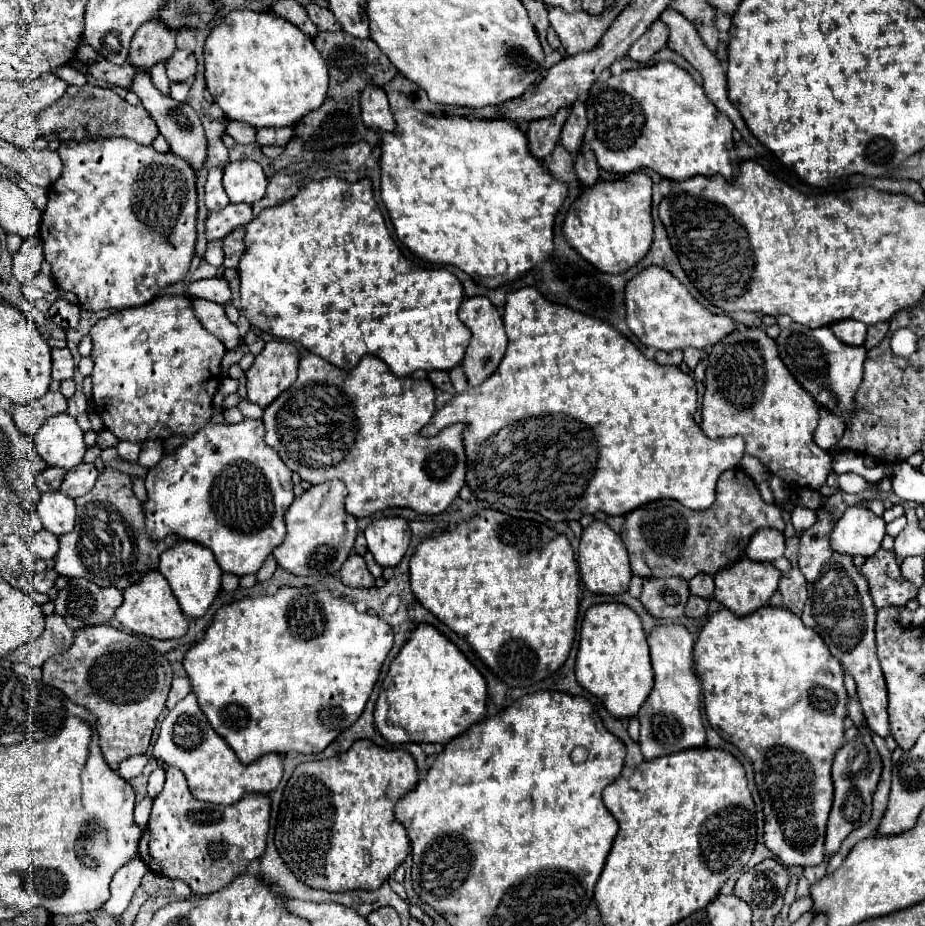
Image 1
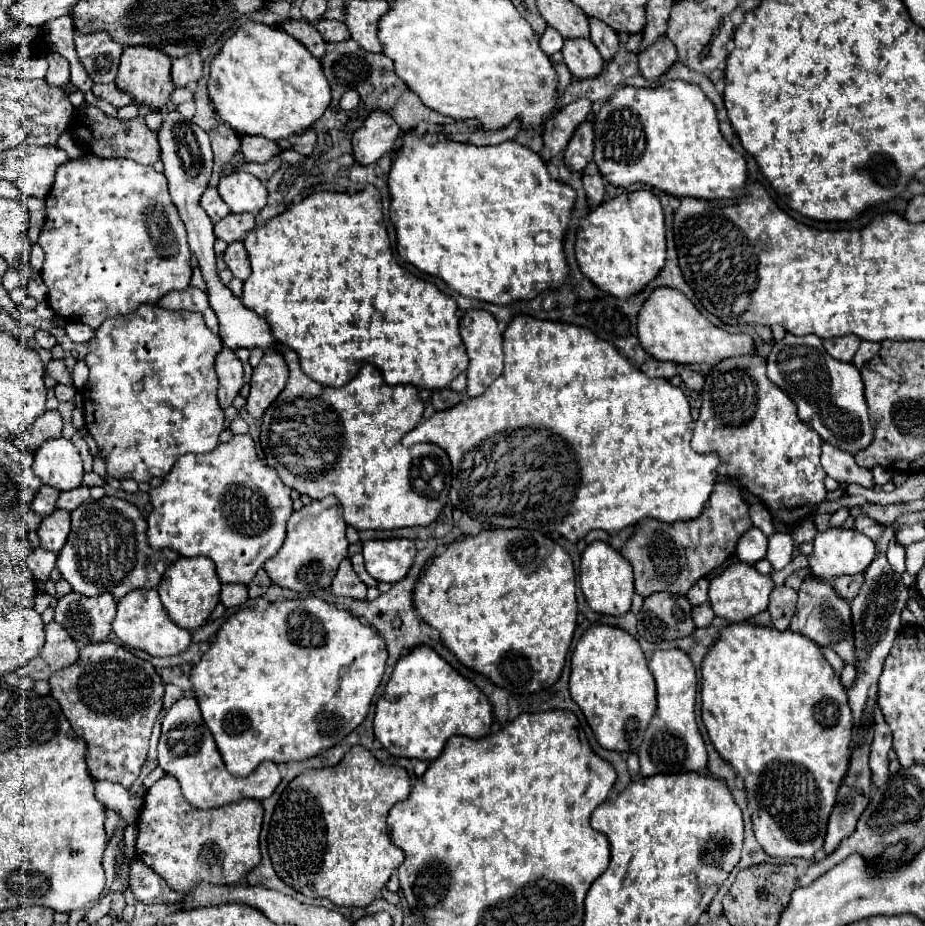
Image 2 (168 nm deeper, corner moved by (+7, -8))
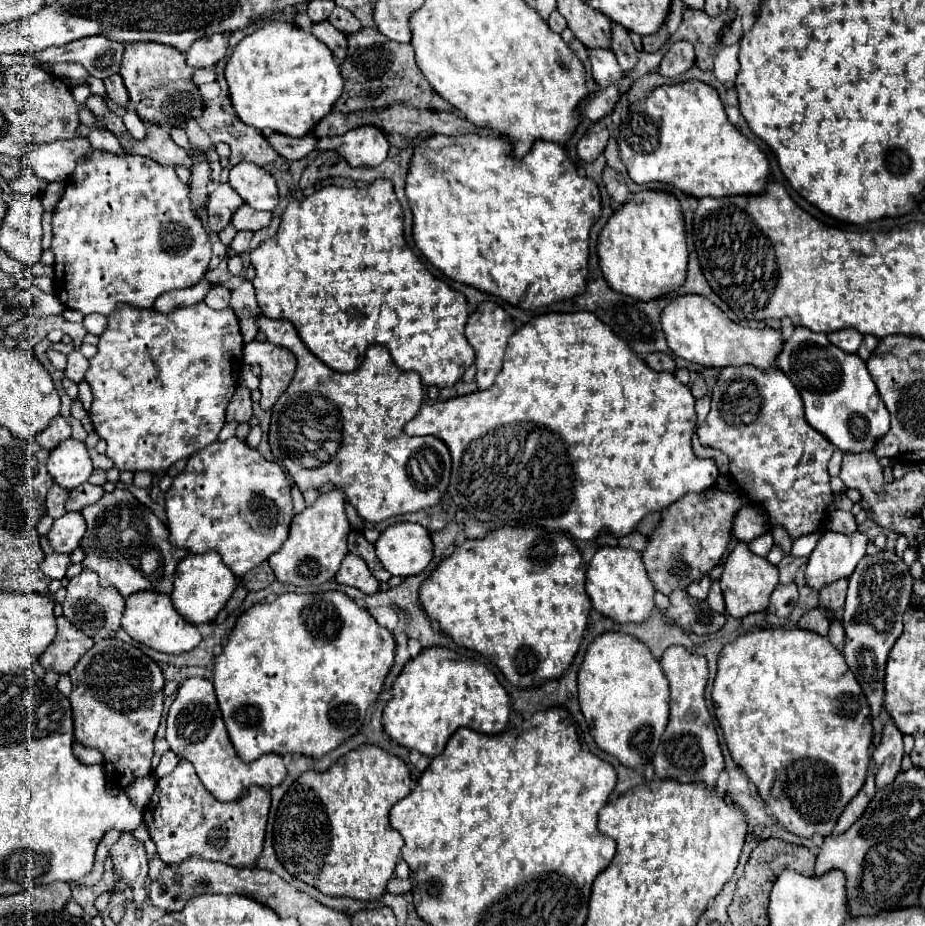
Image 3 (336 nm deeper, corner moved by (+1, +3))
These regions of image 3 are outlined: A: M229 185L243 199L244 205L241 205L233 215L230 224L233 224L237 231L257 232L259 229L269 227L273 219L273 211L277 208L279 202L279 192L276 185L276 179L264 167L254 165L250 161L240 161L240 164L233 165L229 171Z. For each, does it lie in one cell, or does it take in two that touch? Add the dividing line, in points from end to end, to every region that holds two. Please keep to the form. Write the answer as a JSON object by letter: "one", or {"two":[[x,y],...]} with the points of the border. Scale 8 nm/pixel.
{"A":{"two":[[244,204],[246,203],[256,210],[269,210],[272,212]]}}

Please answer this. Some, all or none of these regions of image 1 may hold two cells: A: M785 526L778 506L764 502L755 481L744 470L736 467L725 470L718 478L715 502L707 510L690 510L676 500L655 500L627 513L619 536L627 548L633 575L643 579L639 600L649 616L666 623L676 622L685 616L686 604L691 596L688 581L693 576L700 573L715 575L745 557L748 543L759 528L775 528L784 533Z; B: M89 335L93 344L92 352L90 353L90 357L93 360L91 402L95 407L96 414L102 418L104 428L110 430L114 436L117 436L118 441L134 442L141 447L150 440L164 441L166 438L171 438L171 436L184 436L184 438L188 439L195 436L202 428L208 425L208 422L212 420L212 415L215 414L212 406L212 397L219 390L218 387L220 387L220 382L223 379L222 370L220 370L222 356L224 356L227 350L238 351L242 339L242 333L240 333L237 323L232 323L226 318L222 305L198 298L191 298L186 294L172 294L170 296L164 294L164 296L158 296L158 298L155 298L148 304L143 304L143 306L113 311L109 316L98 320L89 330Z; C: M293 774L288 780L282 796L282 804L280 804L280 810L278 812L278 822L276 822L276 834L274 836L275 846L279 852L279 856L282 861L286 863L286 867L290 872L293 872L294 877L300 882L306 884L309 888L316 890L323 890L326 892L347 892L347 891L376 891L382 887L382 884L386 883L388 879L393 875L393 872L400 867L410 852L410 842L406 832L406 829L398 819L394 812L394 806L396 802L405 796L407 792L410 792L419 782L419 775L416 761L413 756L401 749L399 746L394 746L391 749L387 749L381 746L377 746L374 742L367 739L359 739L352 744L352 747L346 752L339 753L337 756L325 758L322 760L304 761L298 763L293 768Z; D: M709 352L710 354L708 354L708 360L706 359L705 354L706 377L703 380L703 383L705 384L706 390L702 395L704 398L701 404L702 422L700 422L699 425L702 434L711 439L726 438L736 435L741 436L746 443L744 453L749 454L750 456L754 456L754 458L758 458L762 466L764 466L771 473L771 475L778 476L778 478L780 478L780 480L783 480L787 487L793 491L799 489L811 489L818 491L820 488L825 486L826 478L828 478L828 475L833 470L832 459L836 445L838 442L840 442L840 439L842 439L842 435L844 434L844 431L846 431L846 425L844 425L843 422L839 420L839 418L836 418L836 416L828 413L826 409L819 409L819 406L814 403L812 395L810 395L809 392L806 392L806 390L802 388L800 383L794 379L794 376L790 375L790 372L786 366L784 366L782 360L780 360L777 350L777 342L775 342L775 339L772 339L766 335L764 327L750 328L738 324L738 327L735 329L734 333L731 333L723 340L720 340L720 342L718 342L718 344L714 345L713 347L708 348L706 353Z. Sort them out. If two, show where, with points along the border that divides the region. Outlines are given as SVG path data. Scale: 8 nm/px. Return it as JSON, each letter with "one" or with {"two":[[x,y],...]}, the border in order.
{"A":{"two":[[643,579],[679,576],[687,581]]},"B":{"two":[[191,298],[192,307],[197,319],[226,350]]},"C":"one","D":{"two":[[819,409],[819,419],[813,433],[813,439],[819,447],[833,452]]}}

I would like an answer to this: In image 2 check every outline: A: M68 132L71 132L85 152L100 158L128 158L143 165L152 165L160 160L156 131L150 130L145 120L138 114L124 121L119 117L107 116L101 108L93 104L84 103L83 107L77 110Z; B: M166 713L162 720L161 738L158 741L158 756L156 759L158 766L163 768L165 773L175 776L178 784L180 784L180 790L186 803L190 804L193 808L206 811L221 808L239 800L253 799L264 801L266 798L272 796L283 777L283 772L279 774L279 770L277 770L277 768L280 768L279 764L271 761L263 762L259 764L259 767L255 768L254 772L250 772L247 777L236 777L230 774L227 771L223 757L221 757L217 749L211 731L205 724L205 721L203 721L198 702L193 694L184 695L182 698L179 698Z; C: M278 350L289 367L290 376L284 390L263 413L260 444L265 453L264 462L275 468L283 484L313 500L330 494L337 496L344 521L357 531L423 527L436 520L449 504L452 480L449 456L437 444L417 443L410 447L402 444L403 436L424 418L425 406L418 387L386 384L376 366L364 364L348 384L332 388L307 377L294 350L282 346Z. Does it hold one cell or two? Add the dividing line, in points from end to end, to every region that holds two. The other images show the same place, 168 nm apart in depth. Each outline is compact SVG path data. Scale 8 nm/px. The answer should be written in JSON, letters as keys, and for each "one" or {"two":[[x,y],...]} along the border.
{"A":"one","B":"one","C":"one"}

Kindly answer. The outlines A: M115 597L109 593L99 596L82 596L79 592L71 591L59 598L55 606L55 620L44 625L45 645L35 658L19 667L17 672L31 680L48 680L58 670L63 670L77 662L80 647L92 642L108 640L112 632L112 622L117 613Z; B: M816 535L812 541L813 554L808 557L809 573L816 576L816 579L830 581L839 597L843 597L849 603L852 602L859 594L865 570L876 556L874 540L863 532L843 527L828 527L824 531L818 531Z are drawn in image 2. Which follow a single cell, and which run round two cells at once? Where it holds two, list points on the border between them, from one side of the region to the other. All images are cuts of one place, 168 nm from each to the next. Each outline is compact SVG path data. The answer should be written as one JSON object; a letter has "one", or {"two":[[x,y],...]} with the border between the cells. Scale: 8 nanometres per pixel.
{"A":{"two":[[53,621],[56,621],[79,647]]},"B":{"two":[[864,572],[841,574],[829,580]]}}

